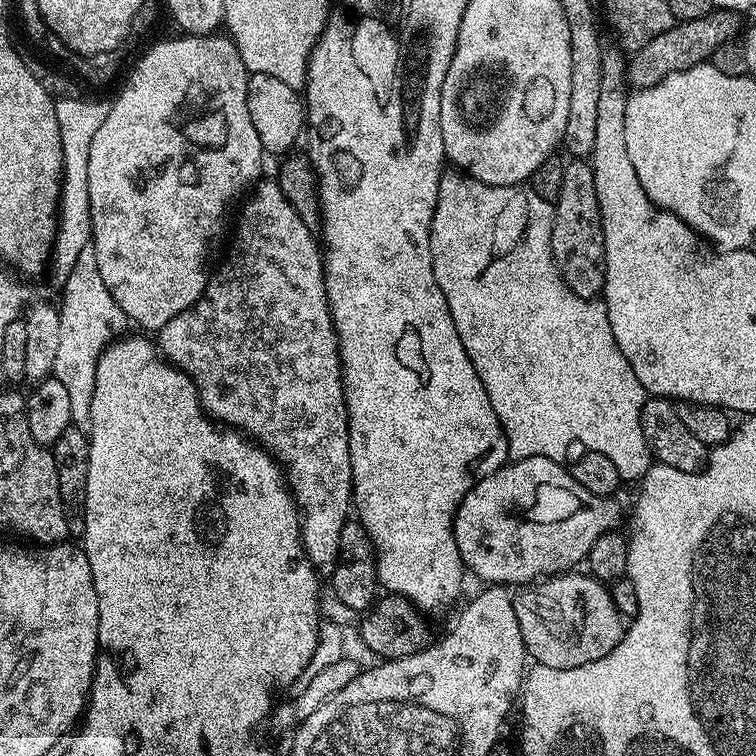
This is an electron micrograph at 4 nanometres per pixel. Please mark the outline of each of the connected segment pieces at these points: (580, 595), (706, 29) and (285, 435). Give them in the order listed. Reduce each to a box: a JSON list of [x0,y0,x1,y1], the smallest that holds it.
[[512,572,626,670],[628,10,741,90],[158,178,353,578]]

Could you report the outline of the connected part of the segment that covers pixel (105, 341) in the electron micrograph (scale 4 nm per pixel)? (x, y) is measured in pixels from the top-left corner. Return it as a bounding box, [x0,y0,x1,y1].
[52,284,128,407]

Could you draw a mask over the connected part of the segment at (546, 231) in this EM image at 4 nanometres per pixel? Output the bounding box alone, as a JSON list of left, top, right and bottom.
[430,170,654,482]

